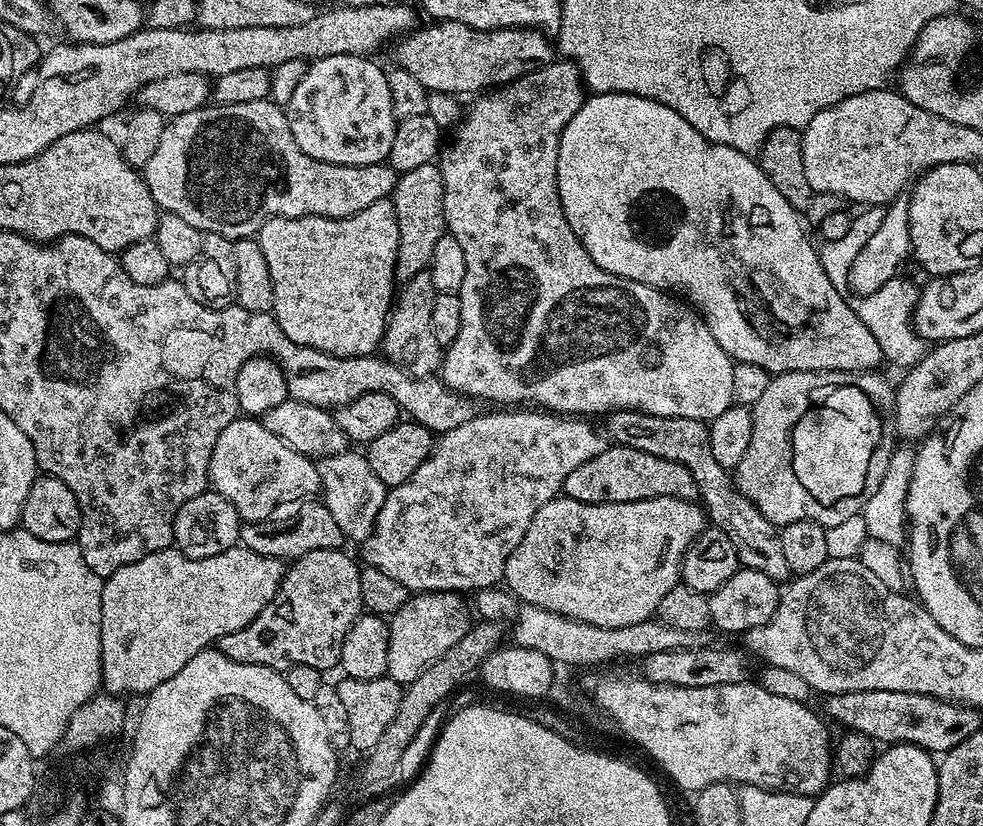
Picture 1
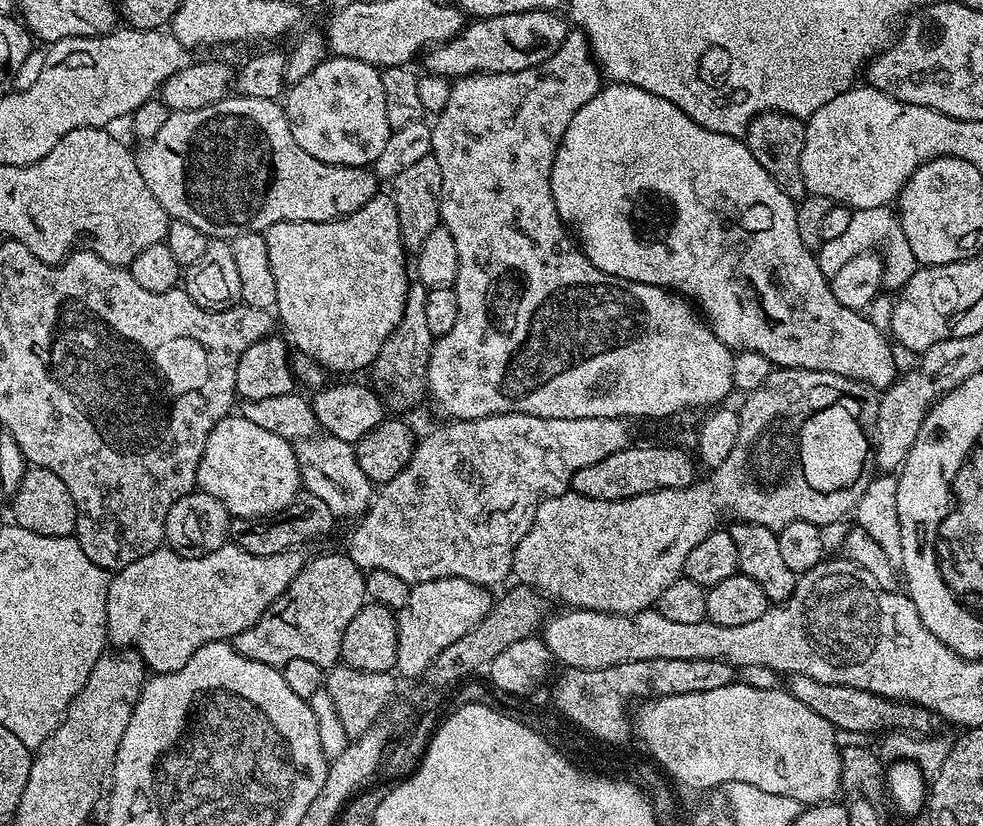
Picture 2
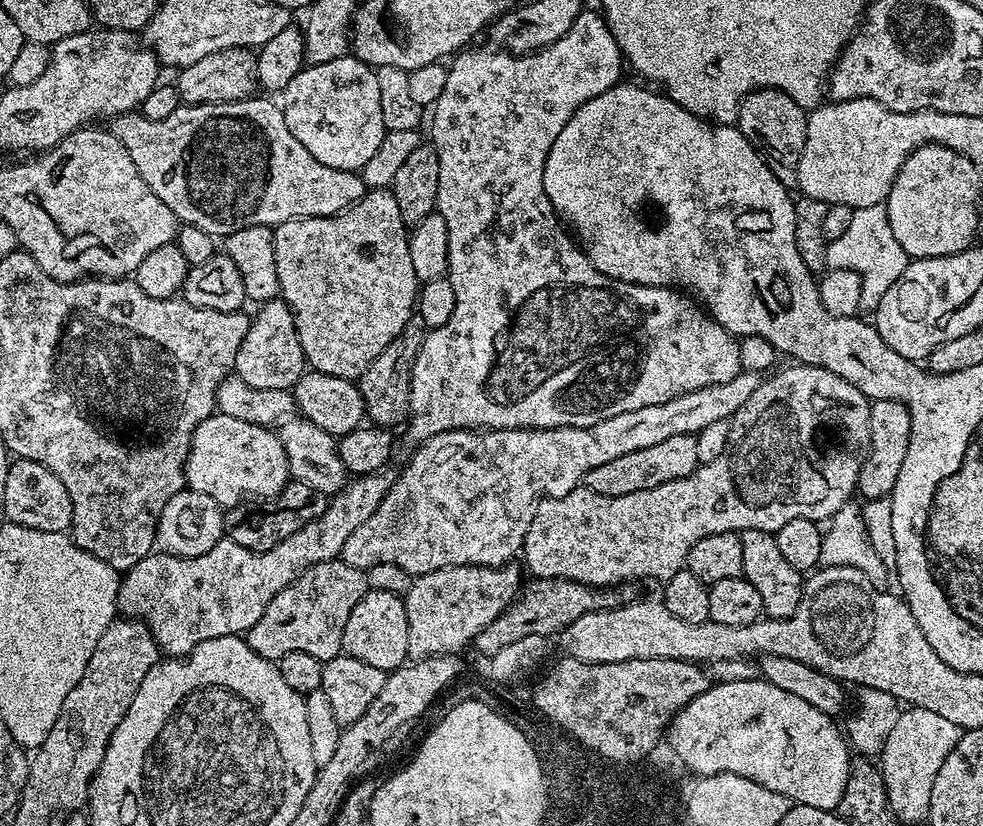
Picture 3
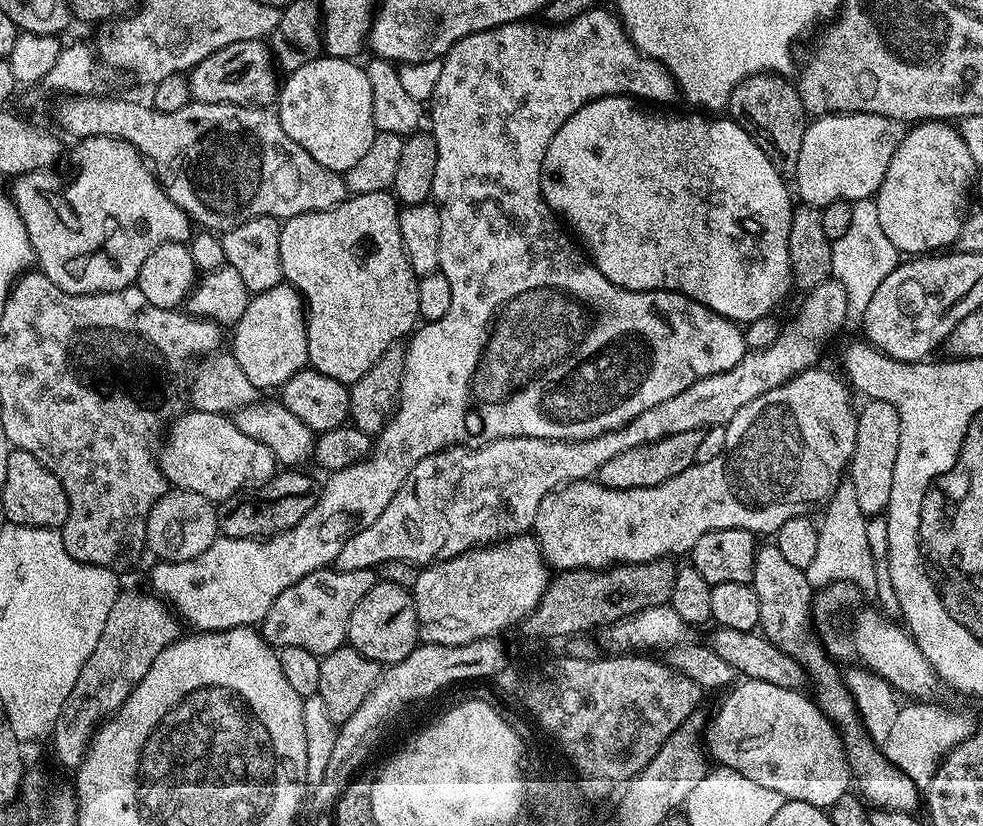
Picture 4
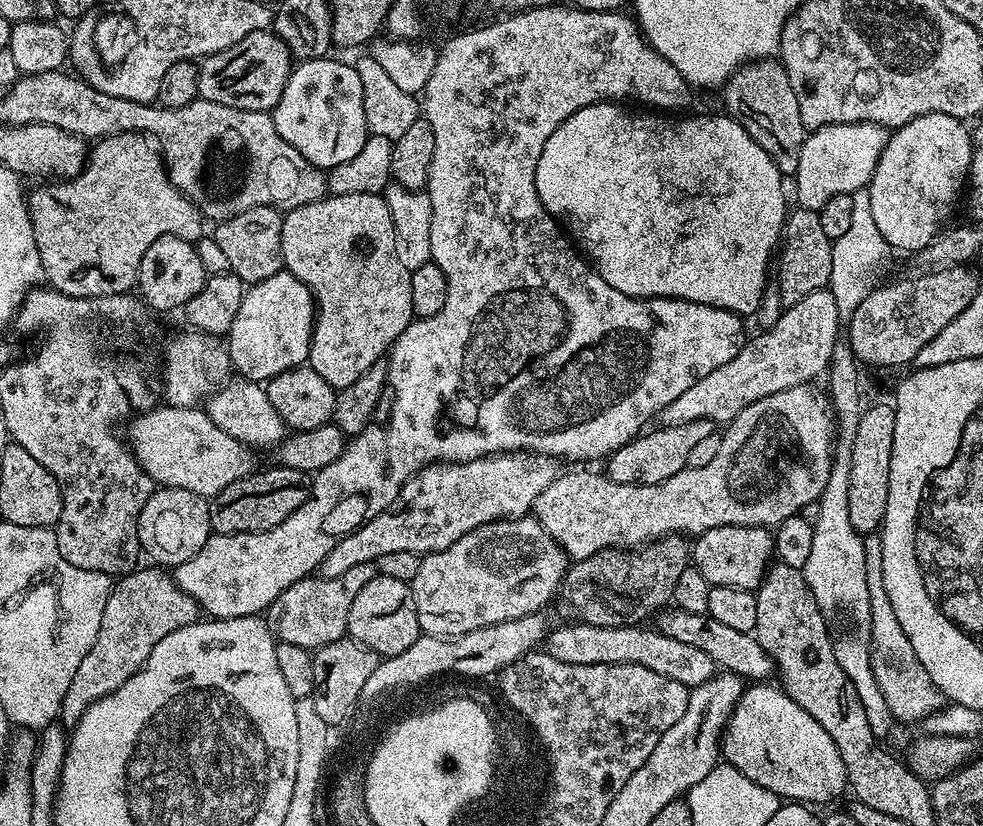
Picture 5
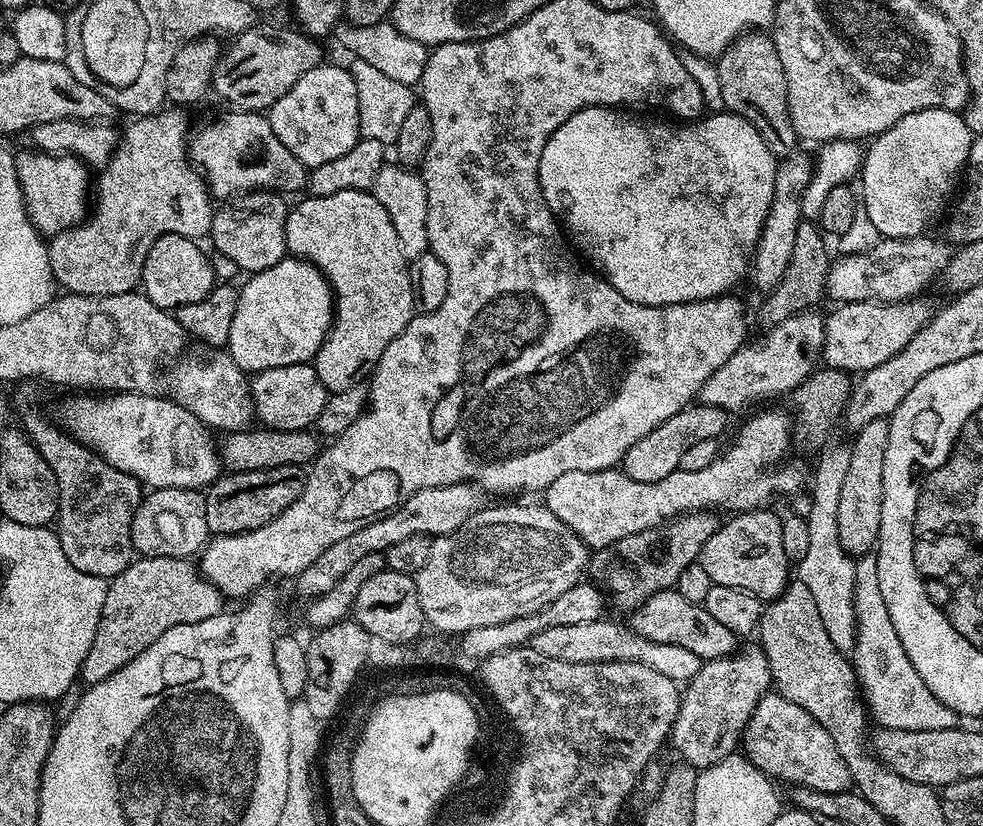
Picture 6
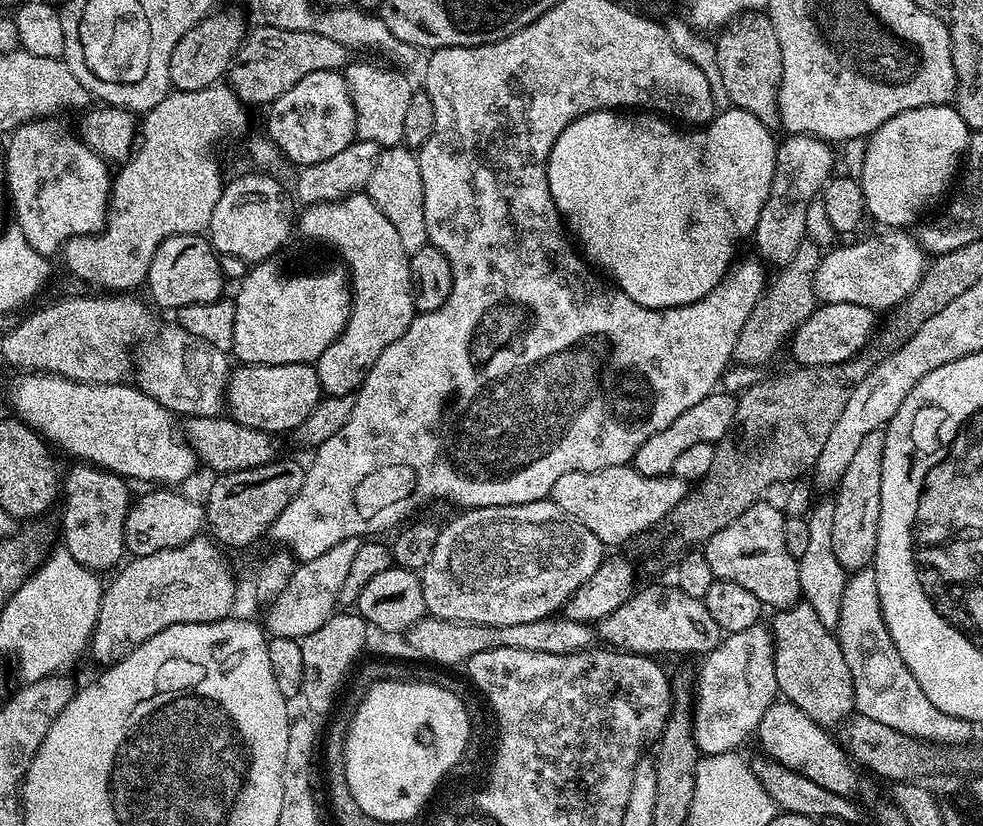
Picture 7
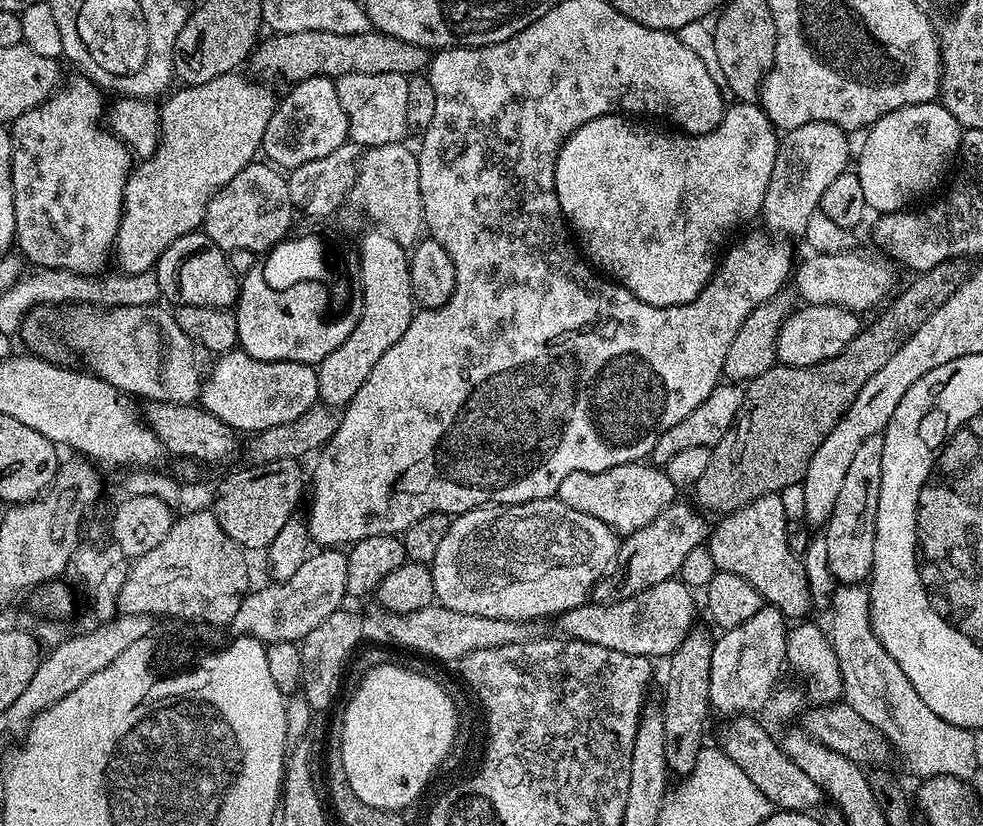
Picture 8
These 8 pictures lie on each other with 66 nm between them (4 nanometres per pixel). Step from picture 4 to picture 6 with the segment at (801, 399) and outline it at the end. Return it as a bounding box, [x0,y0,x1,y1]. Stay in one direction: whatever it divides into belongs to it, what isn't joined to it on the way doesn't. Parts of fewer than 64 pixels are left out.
[543,412,805,550]

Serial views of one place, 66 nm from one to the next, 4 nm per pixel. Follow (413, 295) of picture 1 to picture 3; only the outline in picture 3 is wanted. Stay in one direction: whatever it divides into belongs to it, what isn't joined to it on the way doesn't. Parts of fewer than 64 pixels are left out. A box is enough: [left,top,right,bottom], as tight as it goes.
[358,319,425,430]

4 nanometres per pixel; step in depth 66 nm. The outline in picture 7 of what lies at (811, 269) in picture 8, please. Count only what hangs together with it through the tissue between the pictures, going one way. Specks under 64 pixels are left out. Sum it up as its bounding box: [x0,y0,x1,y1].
[813,230,929,314]

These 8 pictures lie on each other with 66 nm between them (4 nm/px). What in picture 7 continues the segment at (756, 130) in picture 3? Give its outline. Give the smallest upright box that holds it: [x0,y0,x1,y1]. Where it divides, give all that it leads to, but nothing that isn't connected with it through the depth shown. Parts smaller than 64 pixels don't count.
[714,10,782,129]

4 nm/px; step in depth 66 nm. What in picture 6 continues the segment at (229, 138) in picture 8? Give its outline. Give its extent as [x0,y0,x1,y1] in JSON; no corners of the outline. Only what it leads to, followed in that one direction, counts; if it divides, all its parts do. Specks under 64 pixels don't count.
[47,106,214,296]

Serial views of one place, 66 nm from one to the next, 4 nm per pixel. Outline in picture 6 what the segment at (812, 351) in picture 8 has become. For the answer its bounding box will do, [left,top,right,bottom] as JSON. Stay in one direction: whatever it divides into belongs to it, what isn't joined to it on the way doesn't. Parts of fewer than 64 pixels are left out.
[823,295,934,374]

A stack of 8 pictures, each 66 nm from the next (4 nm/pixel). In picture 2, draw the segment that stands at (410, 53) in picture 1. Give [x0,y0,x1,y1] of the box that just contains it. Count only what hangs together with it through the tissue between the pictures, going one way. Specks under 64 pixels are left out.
[423,10,569,78]

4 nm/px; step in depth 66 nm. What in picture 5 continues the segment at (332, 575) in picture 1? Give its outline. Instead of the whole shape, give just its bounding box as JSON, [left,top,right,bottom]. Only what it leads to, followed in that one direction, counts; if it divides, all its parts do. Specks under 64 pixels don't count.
[266,564,378,650]

